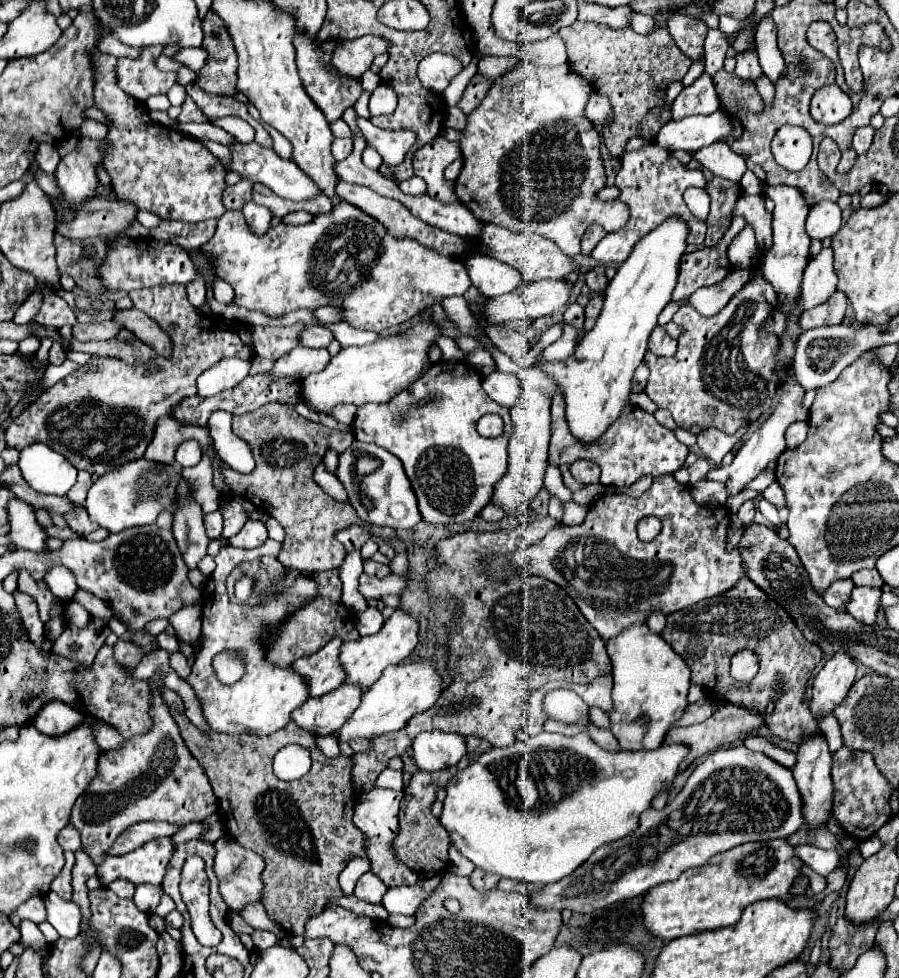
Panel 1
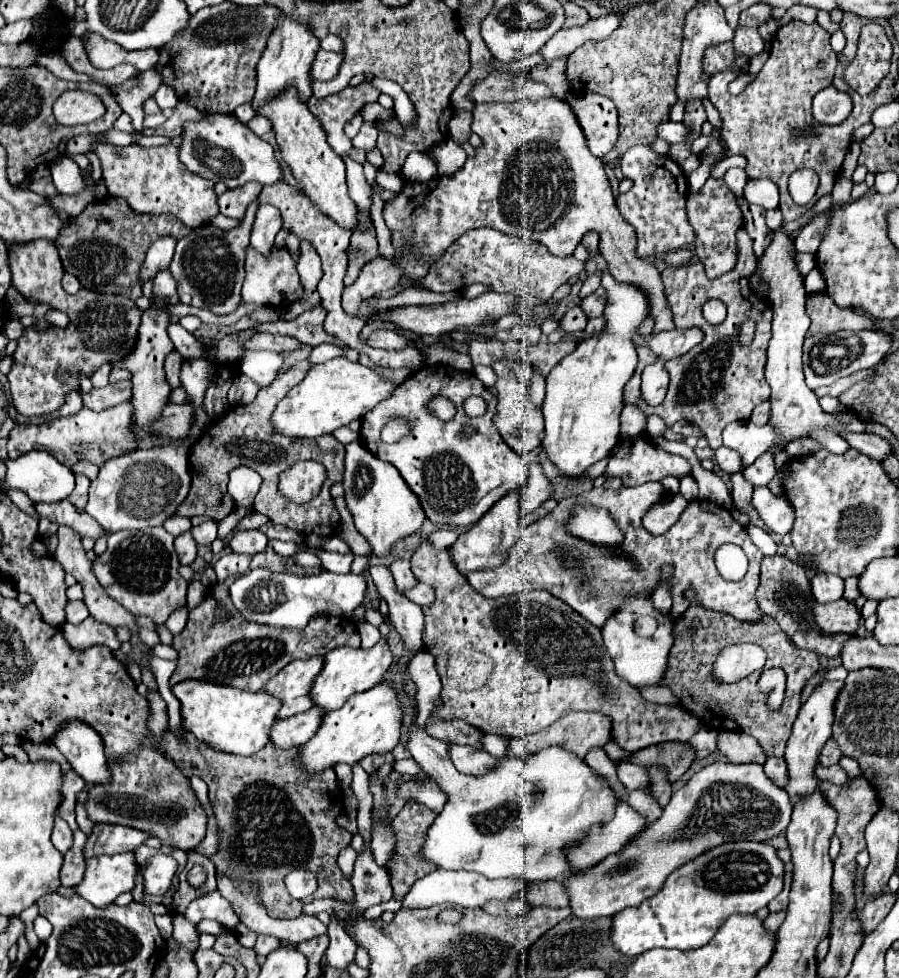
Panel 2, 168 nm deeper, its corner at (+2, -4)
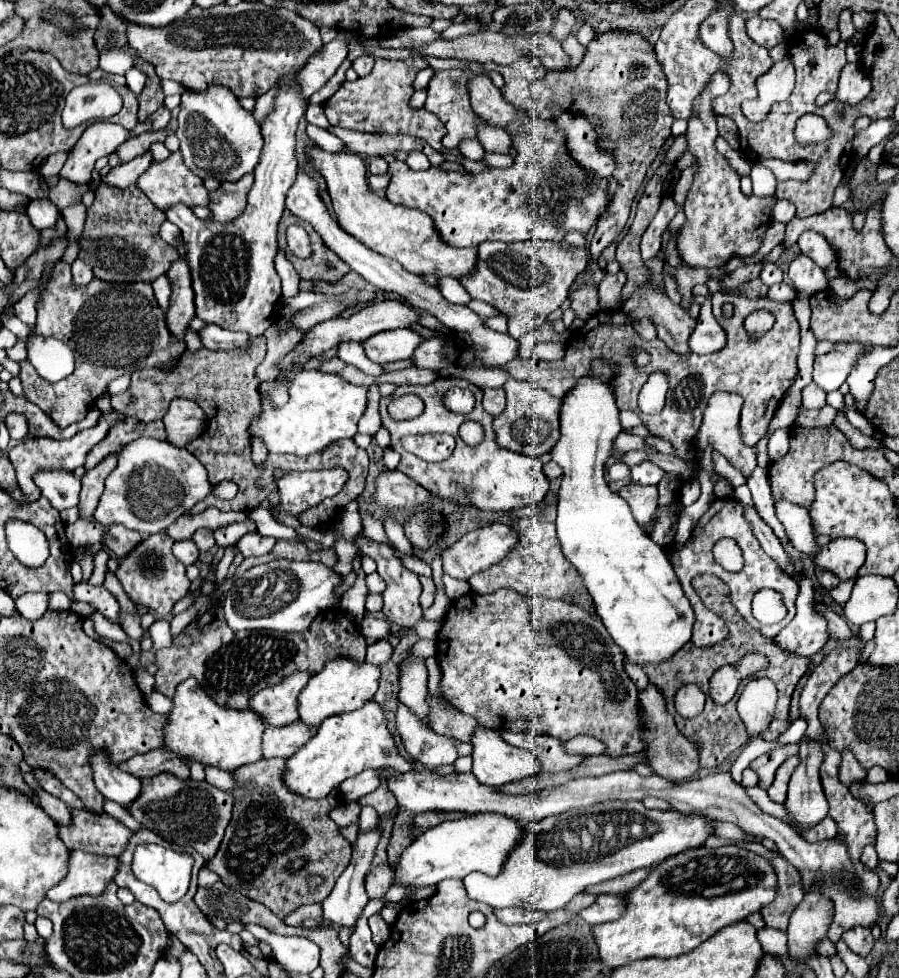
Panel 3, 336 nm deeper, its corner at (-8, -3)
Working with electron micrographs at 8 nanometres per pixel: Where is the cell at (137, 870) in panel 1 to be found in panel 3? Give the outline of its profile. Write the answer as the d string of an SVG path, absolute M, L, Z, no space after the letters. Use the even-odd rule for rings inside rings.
M71 850L65 878L57 886L47 890L45 896L53 902L65 902L83 894L97 896L105 890L107 882L115 878L115 872L117 858Z

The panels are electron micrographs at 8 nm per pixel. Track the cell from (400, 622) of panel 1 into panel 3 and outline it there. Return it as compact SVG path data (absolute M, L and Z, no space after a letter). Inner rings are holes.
M337 658L331 660L323 672L315 674L307 686L301 690L299 694L299 720L309 724L309 728L317 728L325 718L335 716L335 714L343 714L349 710L357 710L359 706L363 706L363 702L369 702L373 698L373 694L377 692L379 686L379 670L377 666L371 666L367 662L355 664L349 658Z

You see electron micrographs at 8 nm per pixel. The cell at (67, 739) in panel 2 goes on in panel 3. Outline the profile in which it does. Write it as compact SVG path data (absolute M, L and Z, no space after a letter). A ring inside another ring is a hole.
M105 752L91 758L91 768L93 768L93 776L95 776L95 786L103 794L105 800L113 800L119 806L129 808L131 802L135 802L135 798L139 798L141 782L135 776L119 770L115 764L111 764Z

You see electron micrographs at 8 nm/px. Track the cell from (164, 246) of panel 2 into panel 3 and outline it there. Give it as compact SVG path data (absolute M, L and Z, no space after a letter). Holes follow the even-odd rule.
M163 222L163 226L161 226L161 238L169 244L169 246L173 246L175 248L175 242L177 242L177 236L179 236L181 232L179 232L179 228L175 226L175 224L171 224L171 222Z

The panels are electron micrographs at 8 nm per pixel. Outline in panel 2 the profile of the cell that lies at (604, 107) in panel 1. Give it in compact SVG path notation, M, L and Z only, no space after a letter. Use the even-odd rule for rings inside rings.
M571 93L565 101L573 107L579 125L583 127L583 133L587 137L587 145L591 153L595 157L603 157L607 151L611 151L619 135L617 109L613 107L611 99L593 93L575 97Z

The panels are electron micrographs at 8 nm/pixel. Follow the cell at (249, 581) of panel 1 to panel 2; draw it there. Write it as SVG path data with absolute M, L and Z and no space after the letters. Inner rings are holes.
M253 569L243 575L237 575L233 585L229 587L229 593L235 611L239 611L249 621L289 629L303 629L313 615L349 617L359 605L363 605L367 597L367 579L363 573L335 575L329 571L321 571L319 575L297 577L289 573L273 573L269 569Z

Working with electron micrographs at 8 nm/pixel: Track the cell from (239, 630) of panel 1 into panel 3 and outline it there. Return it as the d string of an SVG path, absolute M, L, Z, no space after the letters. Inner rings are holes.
M193 680L179 684L171 702L173 708L167 714L169 724L163 726L163 748L179 756L181 760L233 772L261 758L261 736L267 726L251 710L237 712L217 706Z

